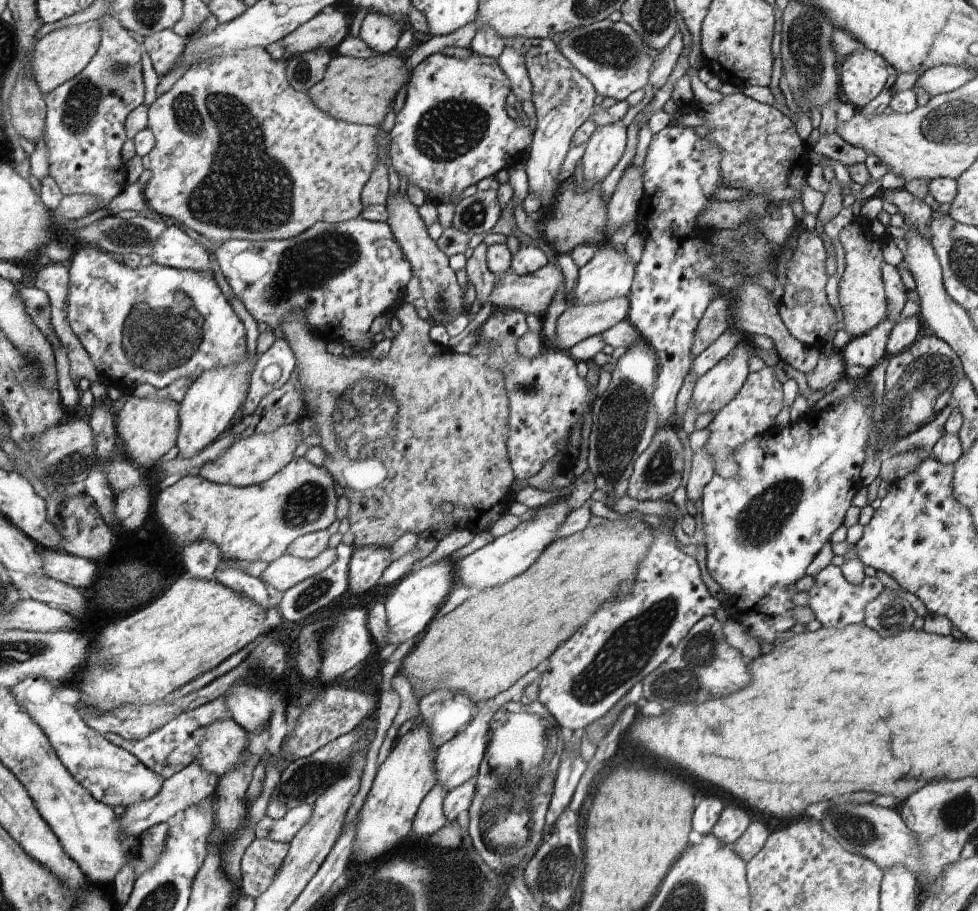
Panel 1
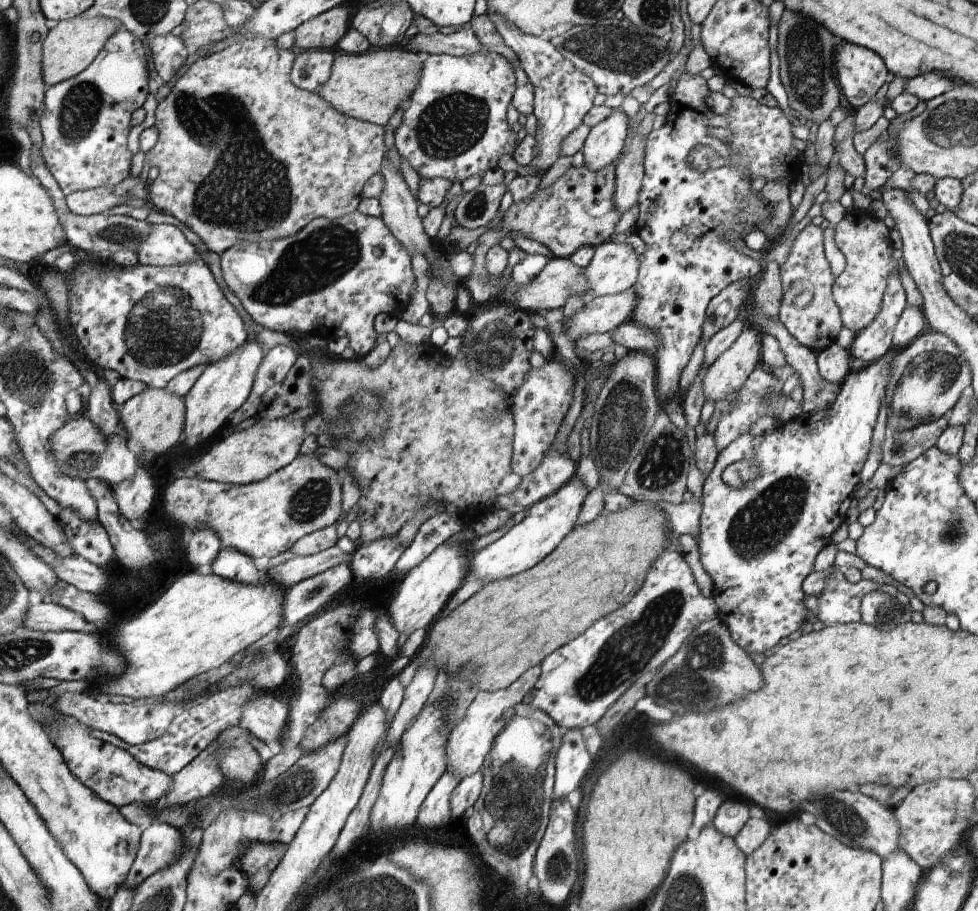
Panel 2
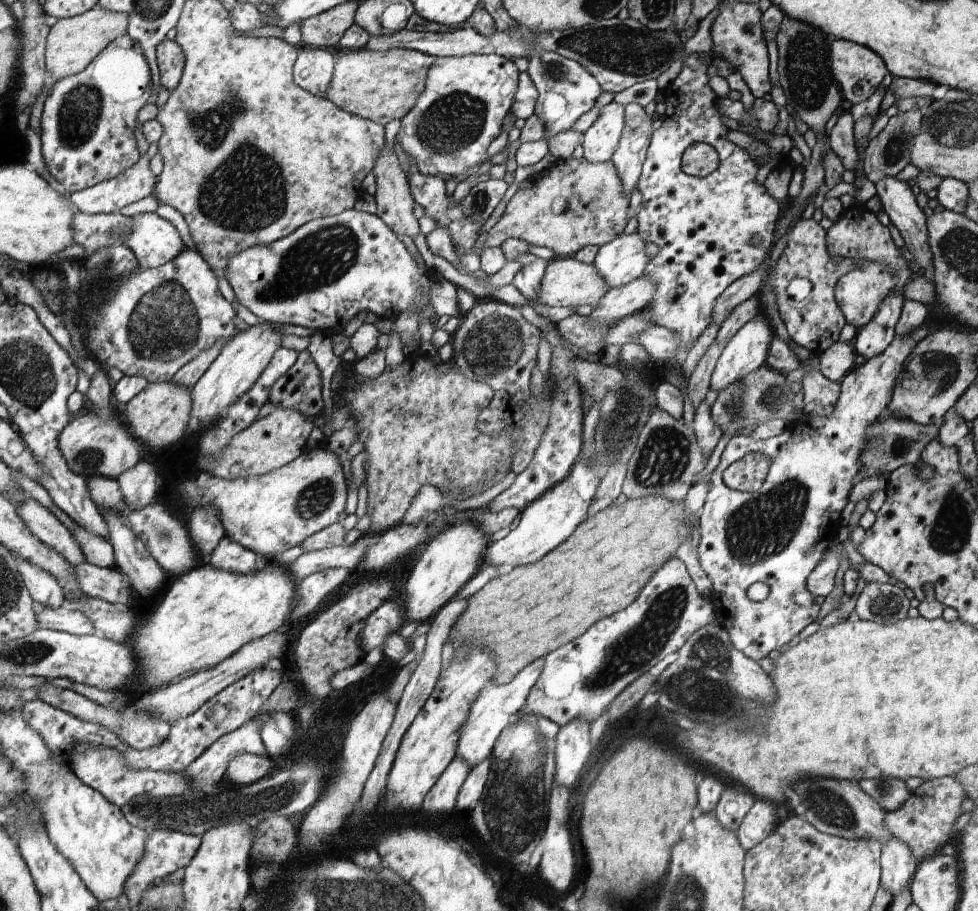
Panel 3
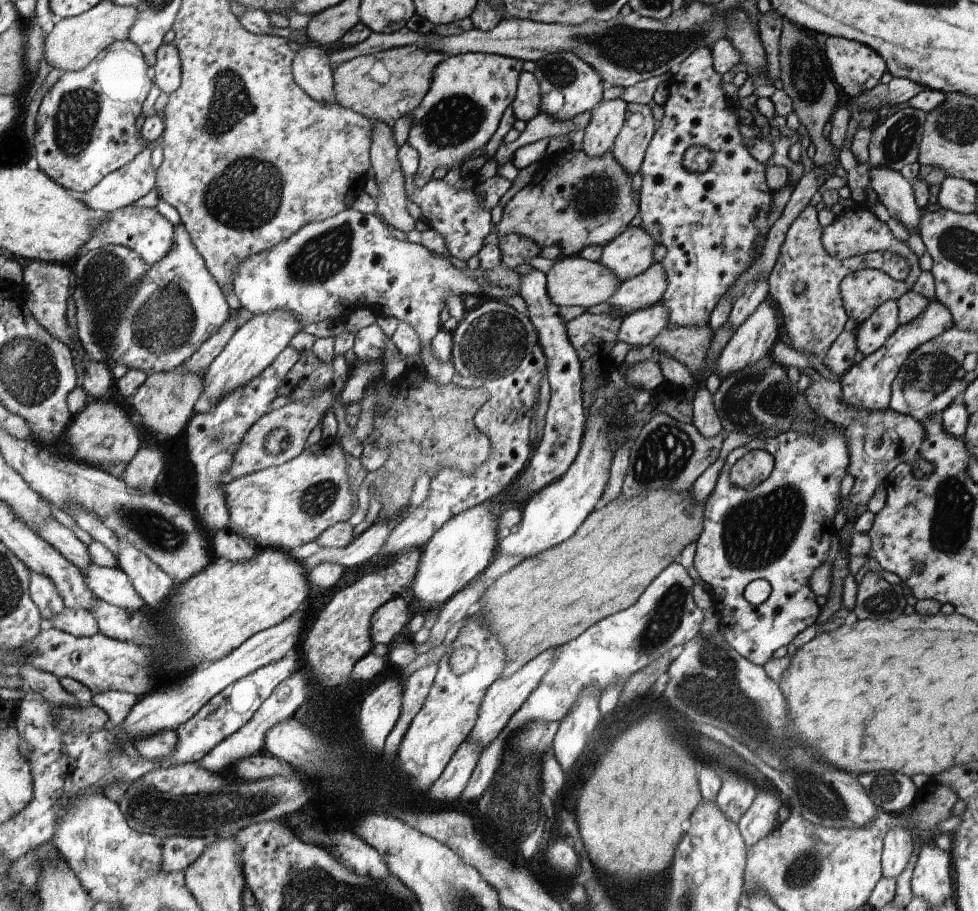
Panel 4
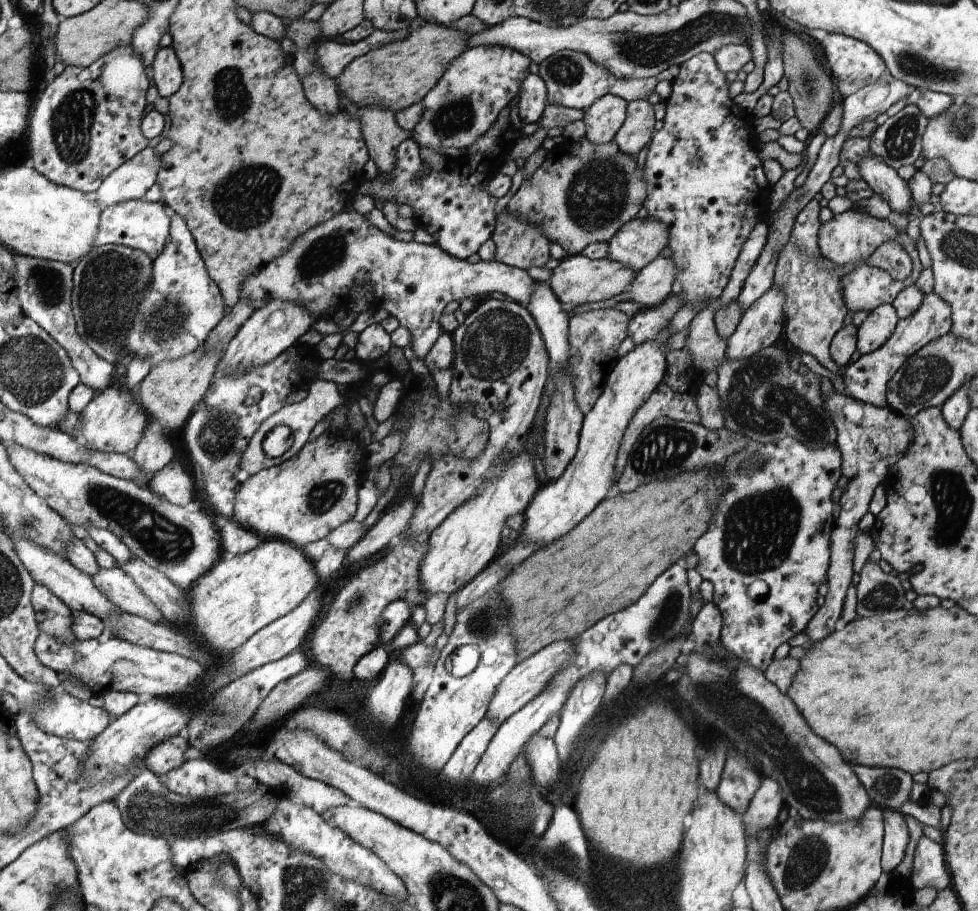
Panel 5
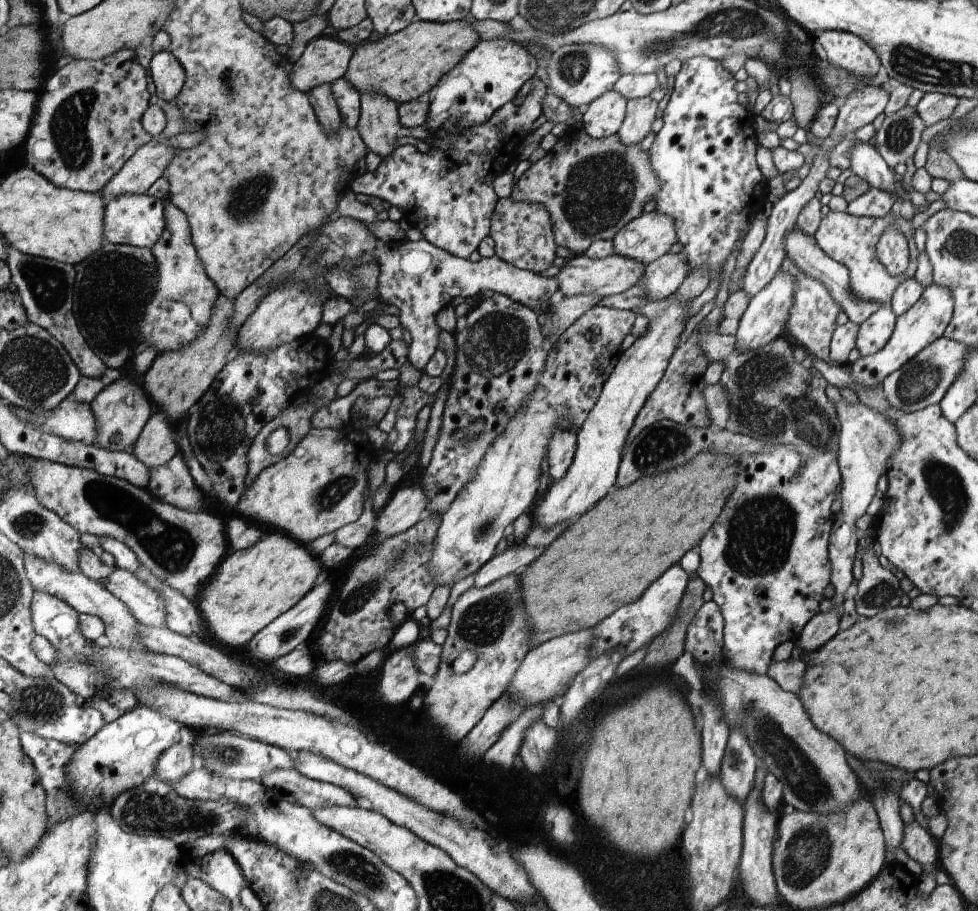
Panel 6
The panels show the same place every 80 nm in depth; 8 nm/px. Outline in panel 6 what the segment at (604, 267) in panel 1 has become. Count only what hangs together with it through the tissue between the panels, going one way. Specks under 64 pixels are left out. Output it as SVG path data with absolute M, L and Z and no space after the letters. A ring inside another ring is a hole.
M656 211L628 222L612 238L614 255L628 256L645 267L668 253L677 242L674 218Z

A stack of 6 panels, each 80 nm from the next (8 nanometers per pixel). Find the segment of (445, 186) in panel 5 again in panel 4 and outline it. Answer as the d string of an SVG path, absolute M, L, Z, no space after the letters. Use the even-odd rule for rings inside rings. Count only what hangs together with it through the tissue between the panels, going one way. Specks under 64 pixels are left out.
M524 71L520 77L519 94L513 102L516 120L527 123L540 113L541 94L538 79L531 72ZM406 142L399 148L399 161L404 175L406 196L417 204L421 210L420 220L425 221L445 240L452 256L467 261L476 256L484 246L484 238L493 231L490 209L478 204L476 185L462 189L460 183L450 186L444 179L434 179L421 183L418 179L419 150Z

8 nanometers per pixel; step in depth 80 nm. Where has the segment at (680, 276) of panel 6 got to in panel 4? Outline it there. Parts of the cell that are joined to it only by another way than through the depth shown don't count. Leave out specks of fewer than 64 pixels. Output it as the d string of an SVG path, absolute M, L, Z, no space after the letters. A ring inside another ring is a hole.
M655 261L644 272L622 282L608 303L616 308L617 312L613 314L624 317L654 306L663 298L667 284L667 274L662 263Z

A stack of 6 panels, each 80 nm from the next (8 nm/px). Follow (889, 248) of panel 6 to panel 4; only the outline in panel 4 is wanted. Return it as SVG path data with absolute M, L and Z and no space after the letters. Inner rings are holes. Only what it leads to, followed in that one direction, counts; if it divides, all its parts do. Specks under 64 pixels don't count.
M810 203L794 219L767 279L769 296L778 304L784 332L791 340L791 347L814 354L824 364L830 345L844 330L844 324L849 318L840 290L842 279L860 269L883 268L894 280L903 281L911 266L904 257L889 250L874 251L843 261L832 258L823 247L821 238L824 226L817 213L816 207Z

